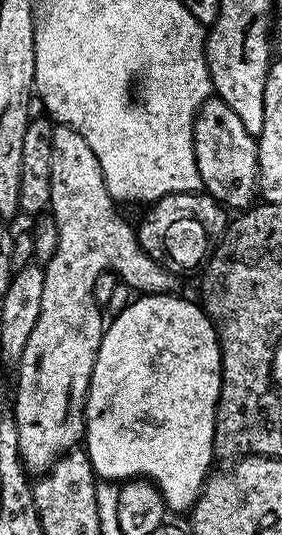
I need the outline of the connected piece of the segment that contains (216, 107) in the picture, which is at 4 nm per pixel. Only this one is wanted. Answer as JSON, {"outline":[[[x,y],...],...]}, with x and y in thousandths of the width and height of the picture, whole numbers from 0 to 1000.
{"outline":[[[748,179],[702,202],[684,226],[684,282],[723,361],[745,363],[762,376],[784,379],[787,387],[809,389],[816,394],[826,391],[826,396],[855,396],[901,383],[918,363],[911,351],[911,260],[901,250],[876,247],[876,239],[862,239],[862,224],[848,224],[840,211],[787,183]]]}

